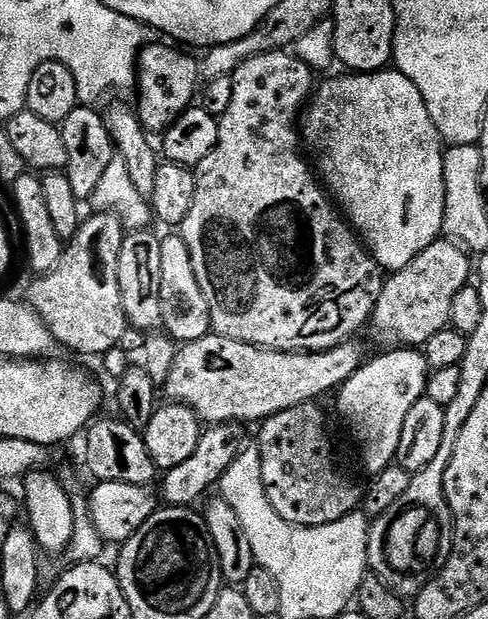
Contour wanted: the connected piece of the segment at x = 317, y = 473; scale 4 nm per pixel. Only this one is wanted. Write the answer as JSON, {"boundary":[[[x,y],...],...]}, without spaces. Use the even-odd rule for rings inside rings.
{"boundary":[[[313,402],[284,409],[284,413],[261,420],[257,428],[258,479],[263,493],[275,513],[294,527],[319,527],[340,521],[360,503],[360,491],[334,468],[329,449],[322,447],[326,423],[318,406]]]}

